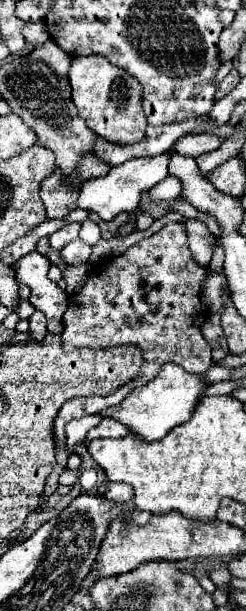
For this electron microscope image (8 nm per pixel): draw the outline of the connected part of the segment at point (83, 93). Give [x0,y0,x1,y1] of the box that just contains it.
[69,55,147,145]

